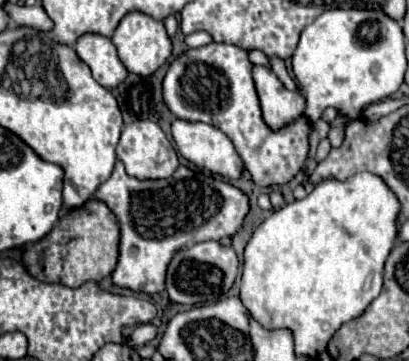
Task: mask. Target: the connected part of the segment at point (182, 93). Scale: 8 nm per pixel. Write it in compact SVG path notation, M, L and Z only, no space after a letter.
M205 31L191 33L185 37L185 43L191 48L171 62L163 78L163 100L169 110L177 118L207 122L223 130L257 186L273 186L293 180L305 164L309 152L309 120L301 116L291 126L277 132L269 130L261 118L257 90L251 78L253 64L249 54L239 46L213 42Z

